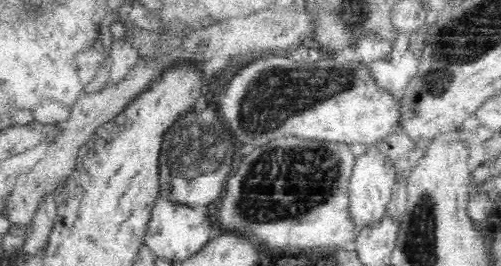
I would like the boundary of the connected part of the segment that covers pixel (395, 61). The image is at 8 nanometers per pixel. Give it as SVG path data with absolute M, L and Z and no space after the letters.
M410 49L400 57L394 56L386 61L370 61L368 68L372 70L374 78L382 88L394 95L401 95L414 76L416 66L416 52Z

